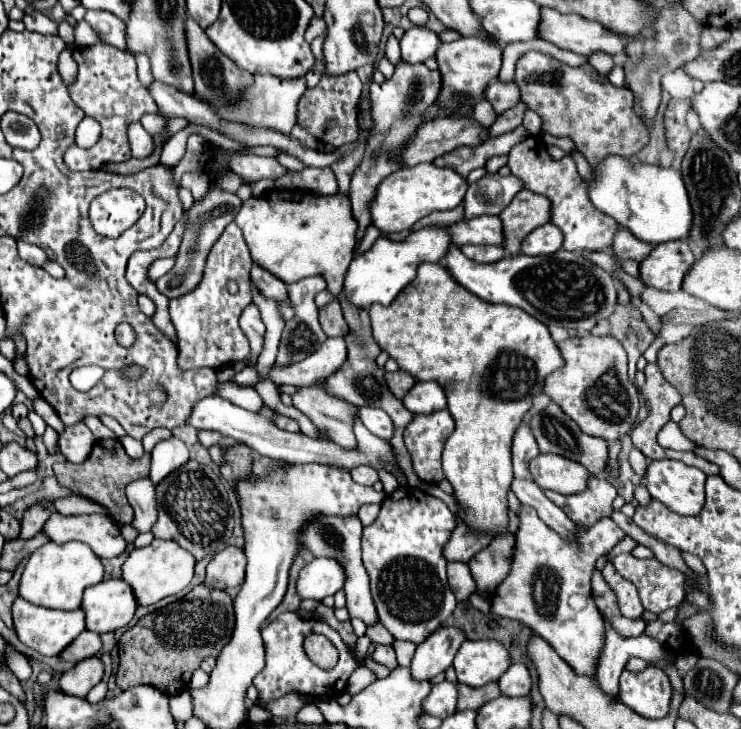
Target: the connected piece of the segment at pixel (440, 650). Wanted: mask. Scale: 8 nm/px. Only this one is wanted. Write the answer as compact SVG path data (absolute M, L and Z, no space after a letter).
M441 627L431 633L431 637L427 637L427 641L417 647L411 663L413 677L417 681L429 681L449 669L457 649L465 639L465 633L457 627Z

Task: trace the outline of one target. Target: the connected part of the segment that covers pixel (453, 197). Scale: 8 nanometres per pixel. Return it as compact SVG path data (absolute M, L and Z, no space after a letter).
M419 163L415 167L403 167L391 177L387 177L371 203L371 217L373 225L379 227L383 233L397 233L409 229L421 217L433 211L449 211L455 209L467 191L467 179L461 177L455 169L449 167L435 167L433 163Z

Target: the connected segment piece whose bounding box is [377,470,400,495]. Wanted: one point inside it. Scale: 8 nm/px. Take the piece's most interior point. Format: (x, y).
(390, 484)

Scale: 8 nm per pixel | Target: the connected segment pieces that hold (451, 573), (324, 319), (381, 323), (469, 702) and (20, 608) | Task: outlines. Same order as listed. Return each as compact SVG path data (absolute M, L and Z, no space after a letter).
M455 561L447 563L447 577L457 601L467 601L477 589L467 563L455 563Z
M339 299L331 301L329 305L319 309L319 321L321 321L321 327L327 337L345 337L349 331L347 323L343 319L343 313L341 313Z
M423 263L417 269L417 277L415 281L411 281L411 285L407 285L407 289L403 289L403 293L399 293L399 297L395 297L395 301L389 307L383 305L371 305L369 307L369 315L371 315L371 325L373 325L373 339L379 343L381 349L385 349L403 371L411 373L417 381L437 381L437 383L451 383L453 391L447 395L449 403L447 409L455 419L455 431L453 435L445 441L445 449L443 449L443 473L445 479L453 485L455 489L455 497L461 505L461 517L465 523L469 523L471 527L477 529L487 529L487 533L505 533L507 527L507 491L511 487L513 481L513 469L511 469L511 443L513 443L513 435L517 431L517 427L521 425L525 413L533 407L533 399L541 393L541 385L545 381L545 377L549 373L553 373L555 369L563 367L563 357L555 345L555 341L549 335L549 329L541 323L535 321L535 317L523 313L523 309L515 309L511 305L491 305L479 297L475 297L471 291L463 289L463 285L455 283L455 279L451 279L451 275L447 273L447 269L443 269L441 263Z
M493 681L491 685L485 685L485 687L467 687L467 685L457 685L459 687L459 703L457 703L457 709L463 711L463 709L481 709L485 703L497 699L501 695L501 689L497 685L497 681Z
M21 597L13 603L13 621L15 621L15 631L17 631L19 639L27 647L31 647L47 657L59 655L81 631L85 631L85 613L81 609L77 609L77 611L47 609L41 605L33 605Z

